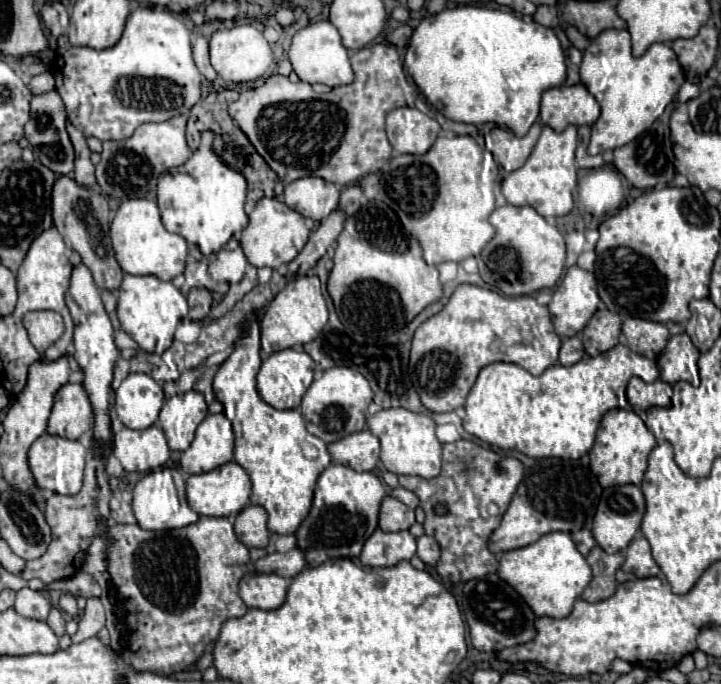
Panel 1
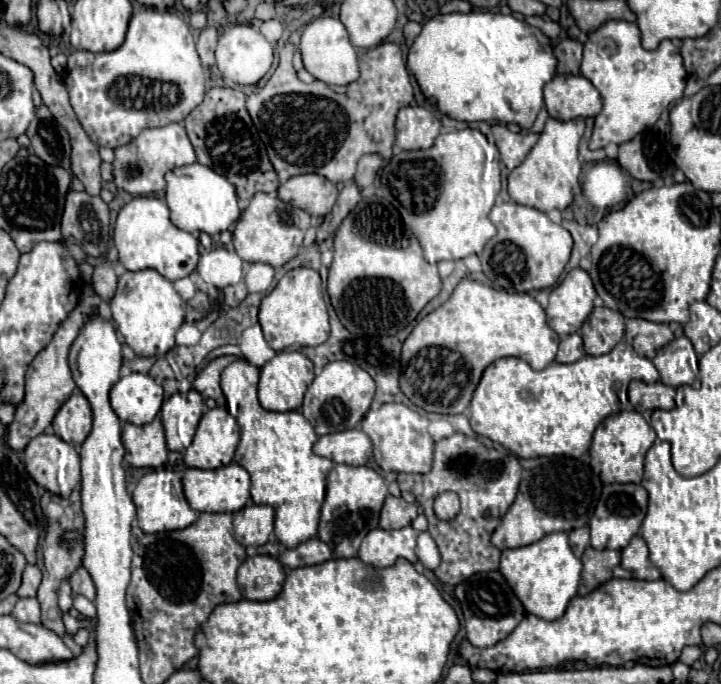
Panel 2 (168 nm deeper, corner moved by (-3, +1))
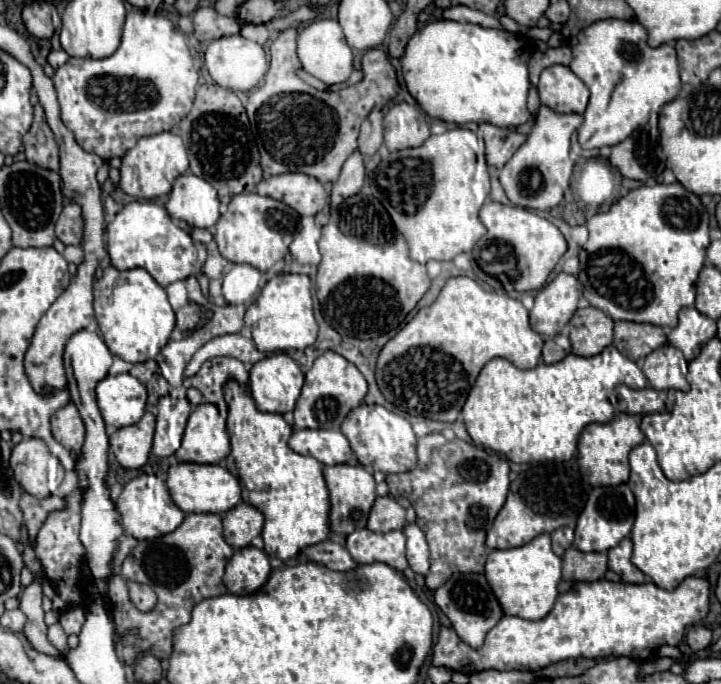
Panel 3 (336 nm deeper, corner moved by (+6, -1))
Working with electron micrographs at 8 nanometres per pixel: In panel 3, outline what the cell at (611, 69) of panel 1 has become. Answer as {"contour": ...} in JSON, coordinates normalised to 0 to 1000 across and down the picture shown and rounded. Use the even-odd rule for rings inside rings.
{"contour":[[[836,28],[825,31],[814,42],[809,42],[800,51],[800,60],[792,66],[795,72],[795,89],[789,101],[814,124],[820,133],[817,154],[809,165],[811,177],[800,189],[803,194],[803,212],[809,218],[828,218],[836,212],[853,212],[870,203],[881,189],[897,183],[900,165],[906,151],[928,151],[933,148],[942,133],[945,133],[945,115],[942,115],[942,95],[939,95],[939,80],[931,66],[914,66],[914,69],[900,69],[897,66],[897,48],[883,31],[864,31],[864,28]]]}

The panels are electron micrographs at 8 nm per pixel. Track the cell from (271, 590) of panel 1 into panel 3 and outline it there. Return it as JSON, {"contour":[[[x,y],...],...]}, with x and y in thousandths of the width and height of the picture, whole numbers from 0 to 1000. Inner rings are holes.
{"contour":[[[340,800],[331,803],[320,817],[323,823],[315,823],[309,841],[309,852],[318,861],[318,867],[351,870],[365,858],[365,852],[370,852],[376,841],[376,826],[368,806]]]}

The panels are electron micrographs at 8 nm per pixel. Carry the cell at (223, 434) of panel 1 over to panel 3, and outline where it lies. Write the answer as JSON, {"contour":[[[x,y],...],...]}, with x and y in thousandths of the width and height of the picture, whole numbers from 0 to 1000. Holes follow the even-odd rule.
{"contour":[[[293,589],[270,595],[259,615],[254,648],[243,662],[248,677],[307,677],[320,662],[318,633],[309,627],[309,613]]]}

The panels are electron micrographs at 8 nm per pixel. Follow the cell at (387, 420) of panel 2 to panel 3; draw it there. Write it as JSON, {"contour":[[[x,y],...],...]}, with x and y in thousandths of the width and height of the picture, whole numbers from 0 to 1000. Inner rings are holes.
{"contour":[[[498,592],[492,598],[487,598],[487,604],[479,610],[476,621],[473,621],[476,636],[484,642],[498,677],[509,686],[517,689],[528,689],[528,692],[562,692],[562,689],[573,689],[578,683],[578,665],[576,665],[576,654],[578,654],[578,639],[570,627],[570,618],[528,595],[528,592]]]}

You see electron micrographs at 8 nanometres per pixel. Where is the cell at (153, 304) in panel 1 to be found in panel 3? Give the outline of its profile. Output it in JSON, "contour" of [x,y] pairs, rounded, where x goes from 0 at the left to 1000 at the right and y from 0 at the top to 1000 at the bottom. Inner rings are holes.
{"contour":[[[148,390],[143,405],[132,411],[129,423],[132,463],[151,513],[179,531],[215,525],[232,504],[243,478],[243,458],[234,446],[229,423],[201,393],[165,396],[160,390]]]}

